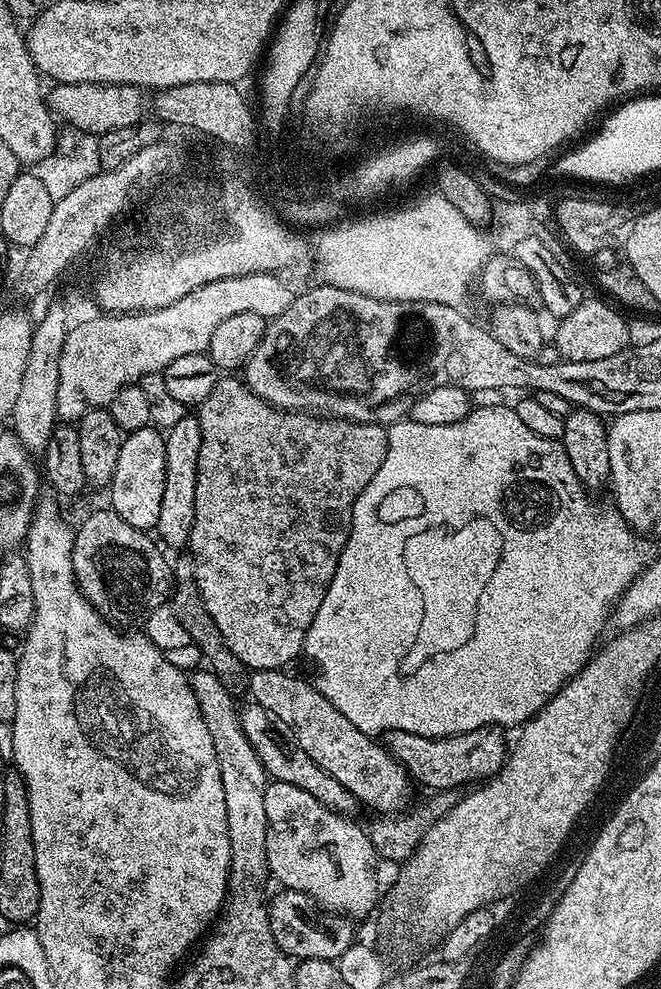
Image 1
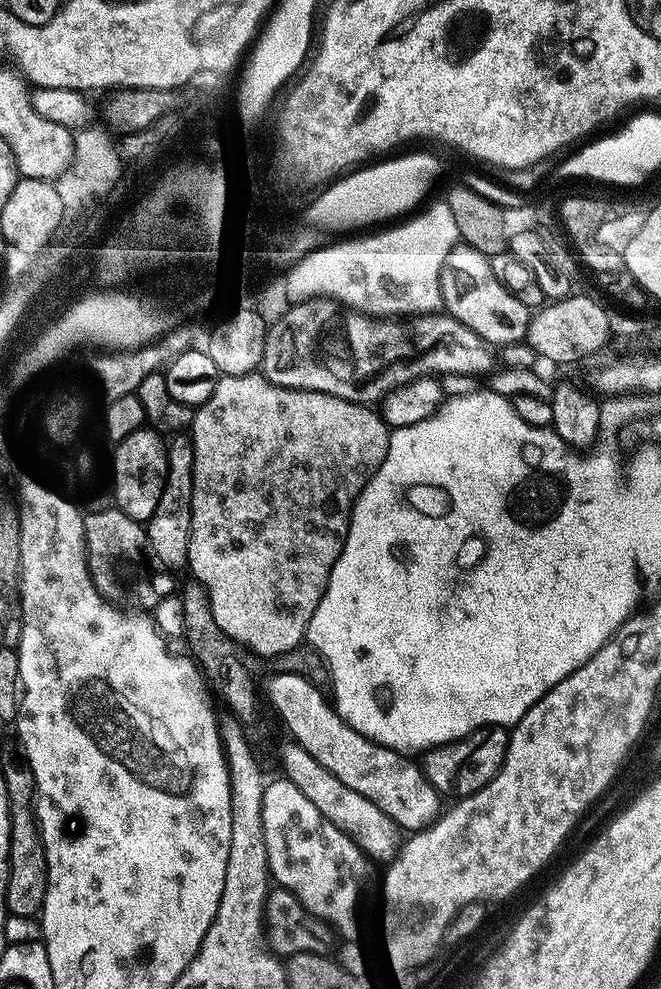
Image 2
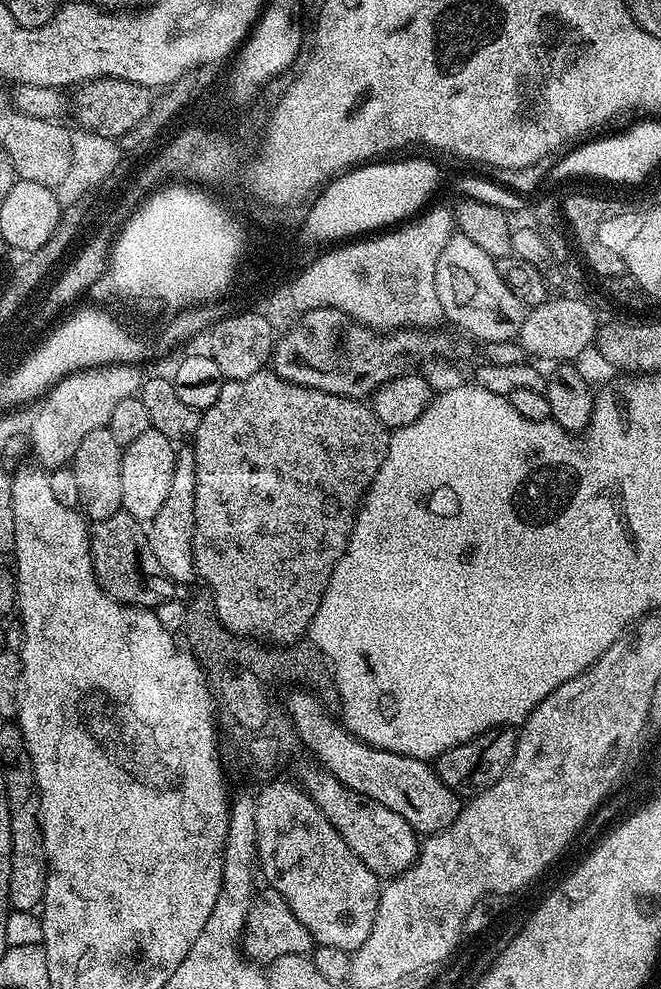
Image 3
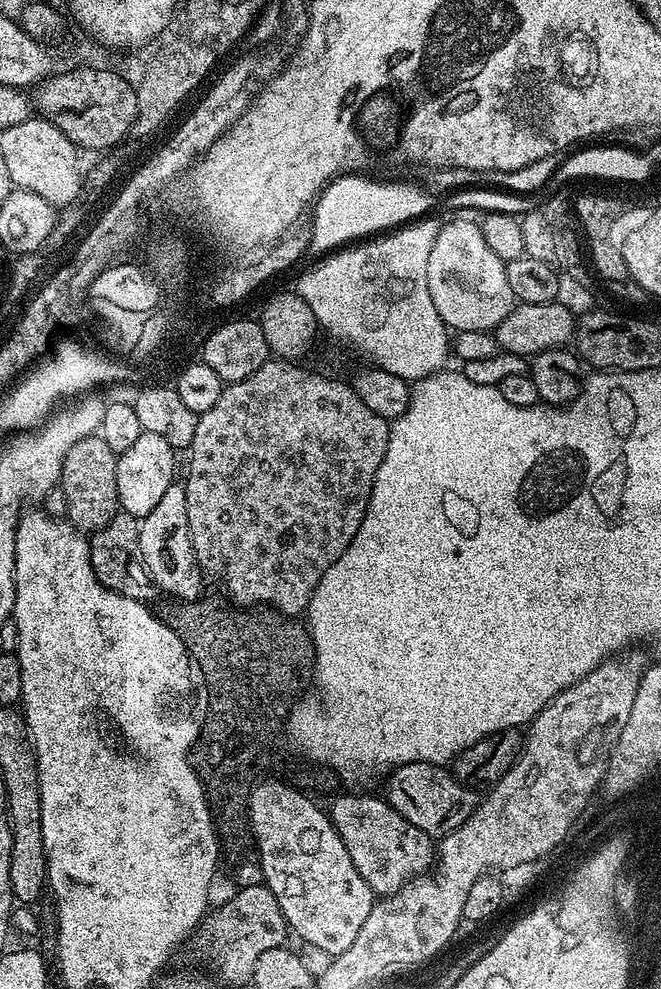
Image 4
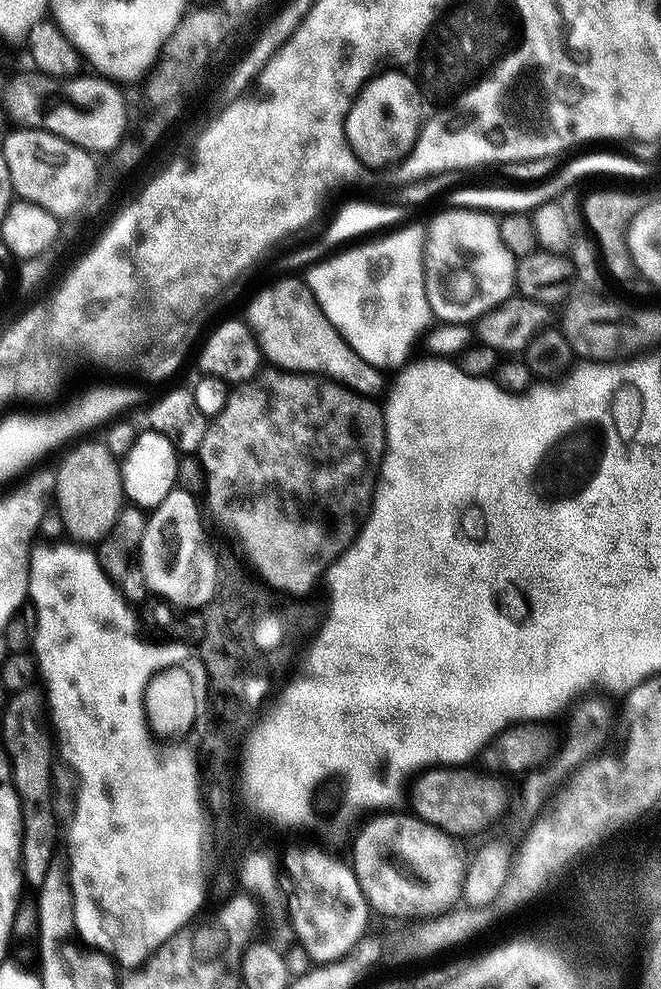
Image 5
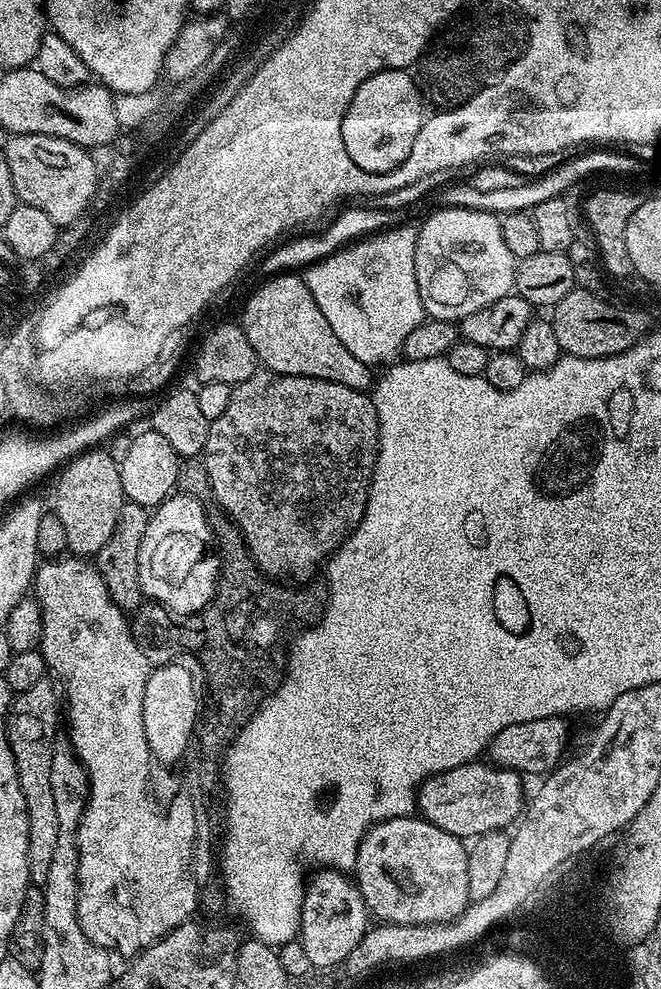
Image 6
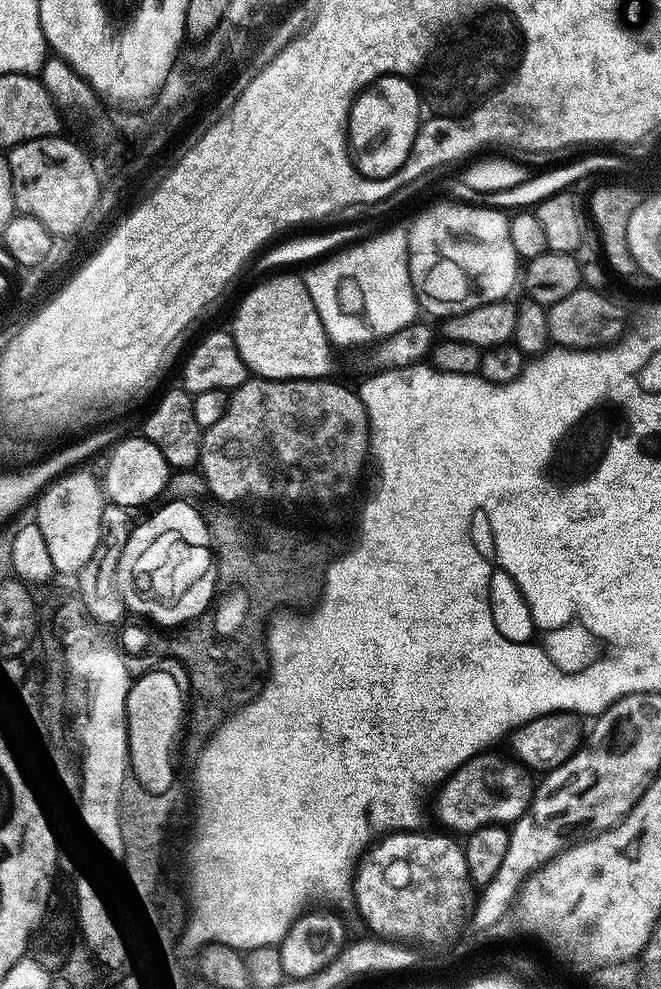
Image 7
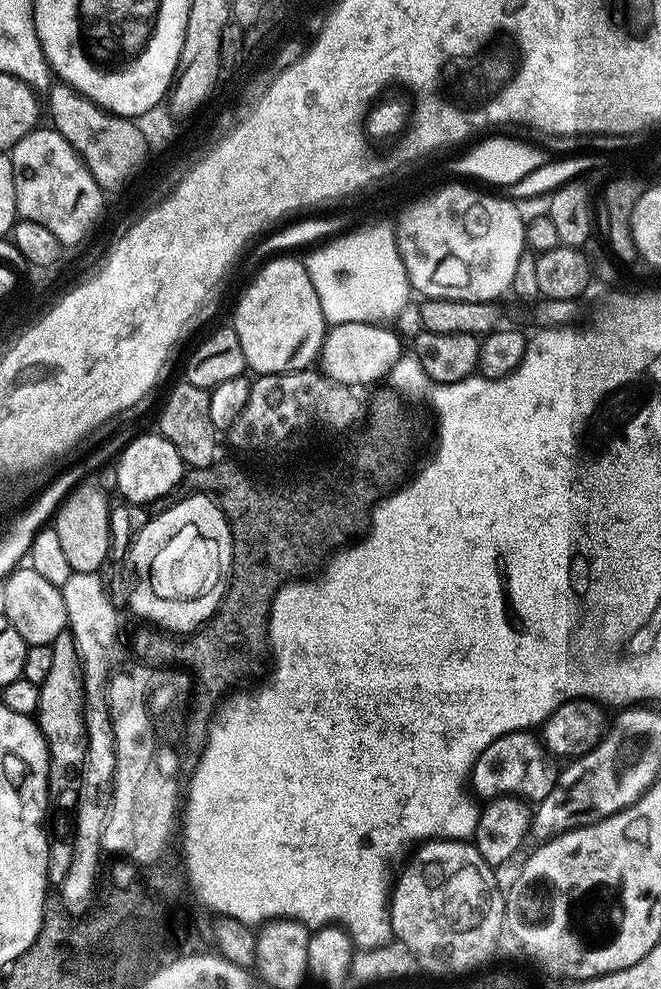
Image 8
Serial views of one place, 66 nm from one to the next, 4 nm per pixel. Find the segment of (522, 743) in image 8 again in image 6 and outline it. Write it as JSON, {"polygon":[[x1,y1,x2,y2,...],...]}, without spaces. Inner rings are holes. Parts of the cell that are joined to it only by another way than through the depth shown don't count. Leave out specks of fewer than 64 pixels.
{"polygon":[[469,762,429,776,416,793,419,815,434,826,461,838,475,838,486,832,507,829,507,824,515,825,526,804,521,773,492,762,480,763]]}

